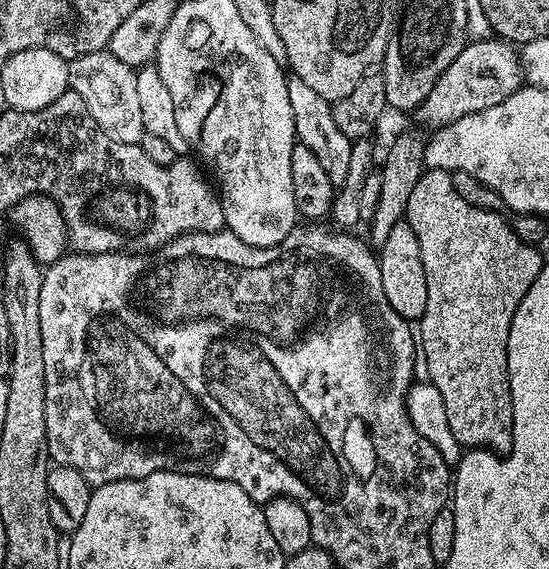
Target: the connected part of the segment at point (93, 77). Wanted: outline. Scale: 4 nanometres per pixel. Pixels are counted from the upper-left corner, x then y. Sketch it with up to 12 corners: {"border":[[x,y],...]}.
{"border":[[107,50],[67,65],[67,86],[113,141],[142,144],[136,68]]}

